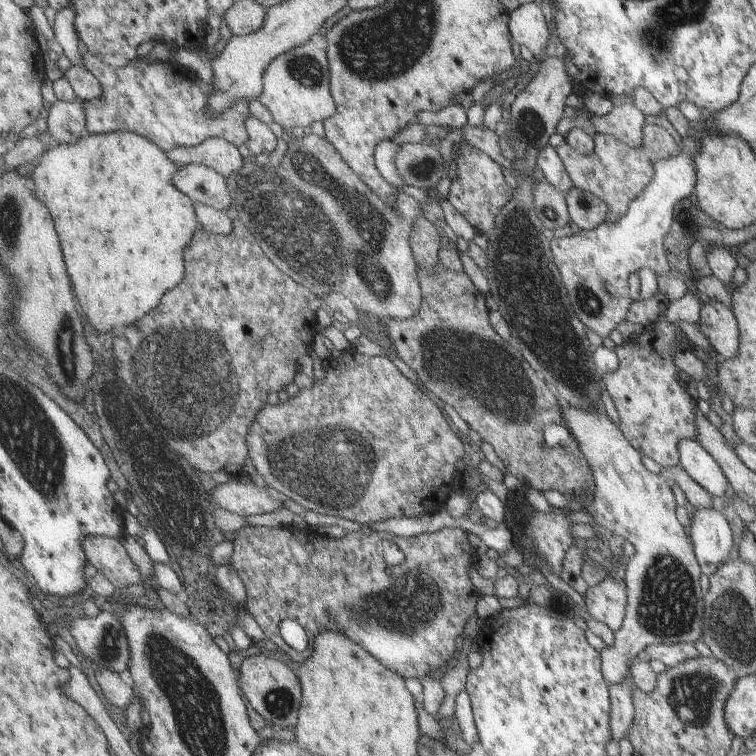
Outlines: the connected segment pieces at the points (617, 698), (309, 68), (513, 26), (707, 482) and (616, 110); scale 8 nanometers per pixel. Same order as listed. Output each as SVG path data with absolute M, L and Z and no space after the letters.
M626 677L619 684L612 684L612 710L611 710L611 728L612 737L615 742L625 738L625 732L631 729L634 708L632 705L631 688L633 688L632 678Z
M310 38L302 45L275 57L263 72L263 89L255 100L268 108L273 118L273 127L288 131L301 126L307 131L315 120L324 121L334 115L335 105L329 90L330 74L325 50Z
M532 2L520 4L509 13L508 30L512 42L525 46L535 56L543 52L550 38L545 18Z
M695 439L681 440L677 448L678 465L689 478L706 490L715 502L724 500L729 484L711 455Z
M622 94L624 103L613 106L605 115L589 112L589 124L595 133L613 135L630 147L638 147L642 135L642 112L635 106L628 94Z

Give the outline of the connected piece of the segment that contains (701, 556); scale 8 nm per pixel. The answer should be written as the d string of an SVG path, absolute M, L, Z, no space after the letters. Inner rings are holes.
M717 505L709 509L695 509L690 518L689 534L695 547L696 561L700 562L700 572L705 576L712 575L721 563L729 561L729 550L733 546L729 526L719 512Z

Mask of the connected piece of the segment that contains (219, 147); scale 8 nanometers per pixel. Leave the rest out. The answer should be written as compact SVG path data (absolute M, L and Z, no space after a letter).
M217 137L205 139L197 146L177 147L166 152L167 158L181 168L190 164L203 165L216 170L225 178L239 170L241 158L231 143Z

